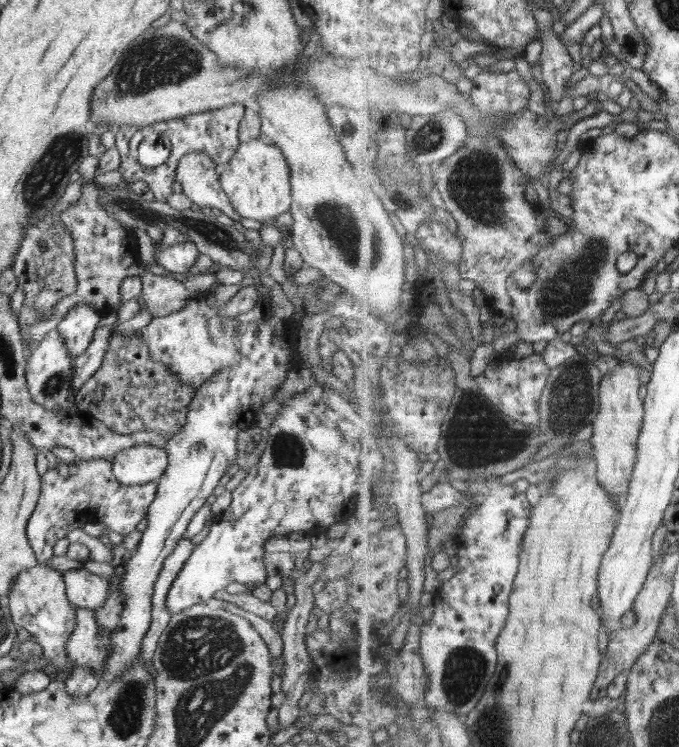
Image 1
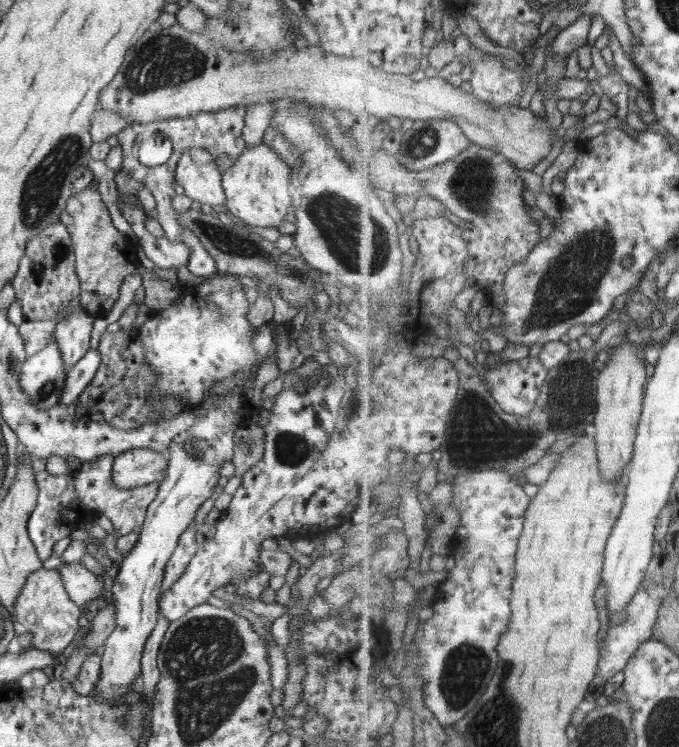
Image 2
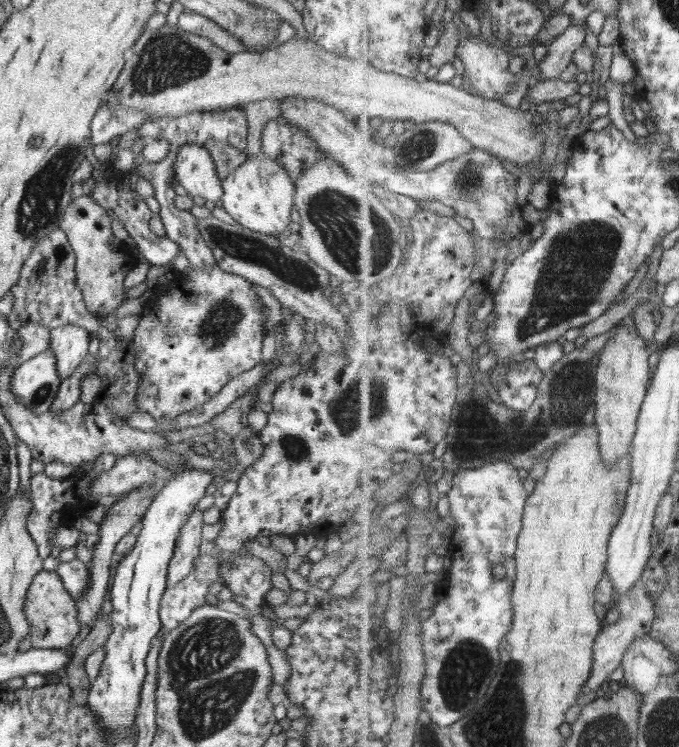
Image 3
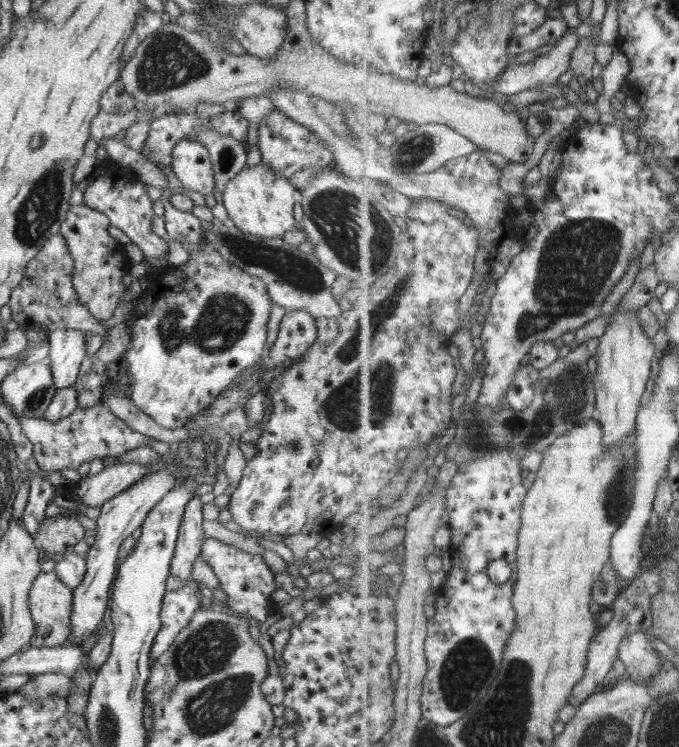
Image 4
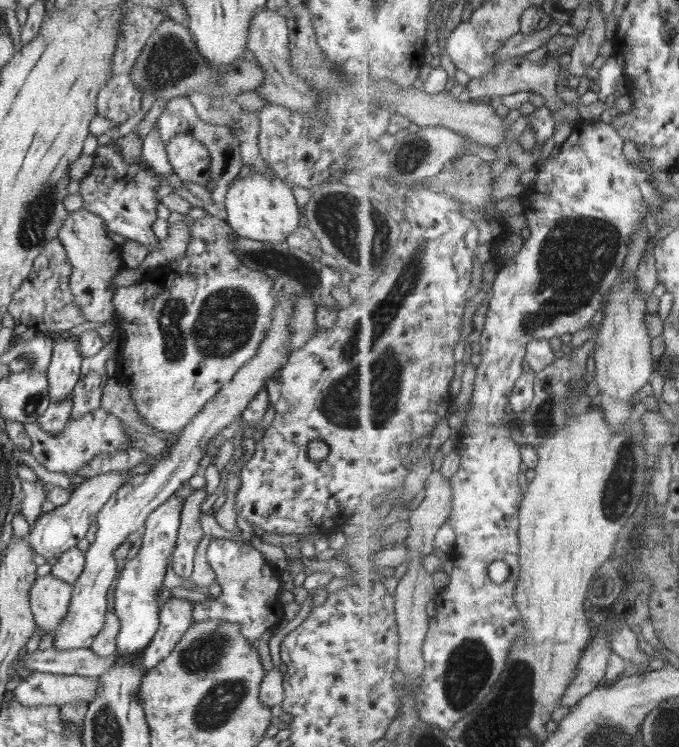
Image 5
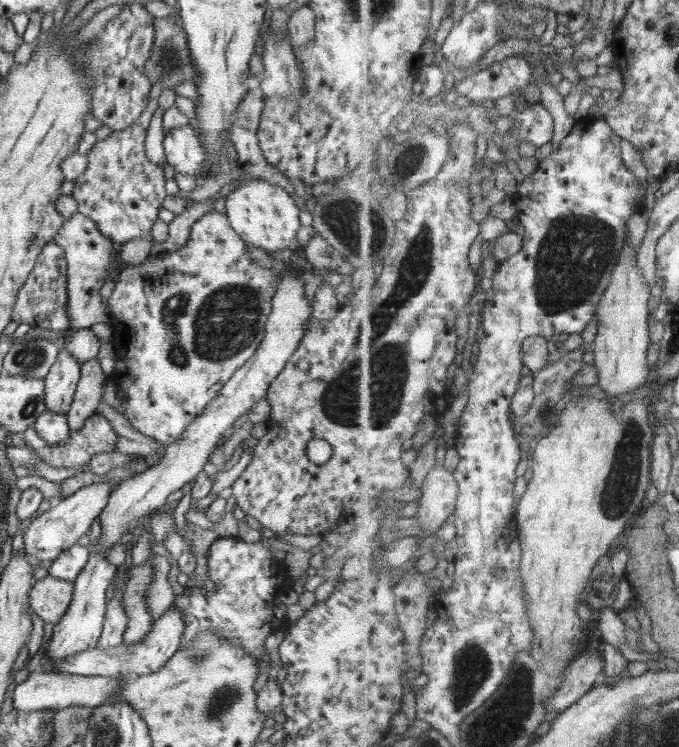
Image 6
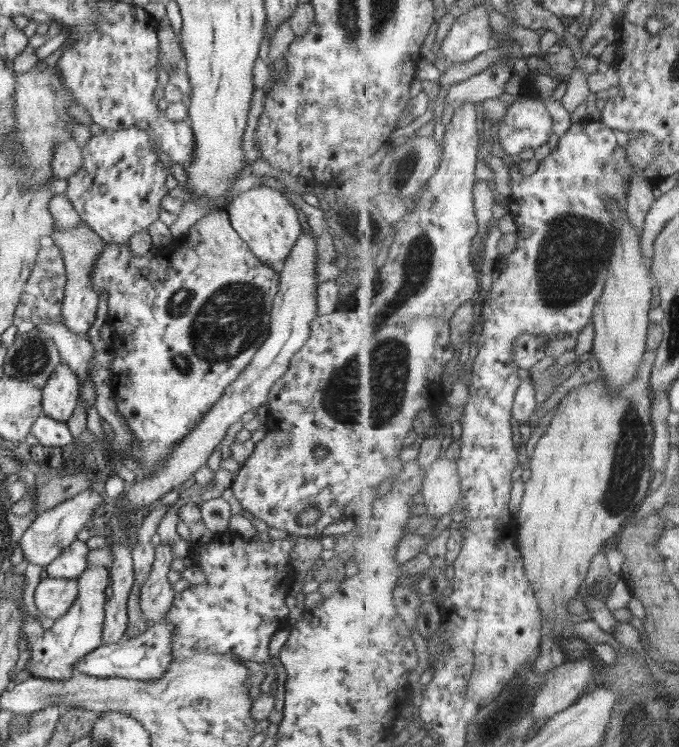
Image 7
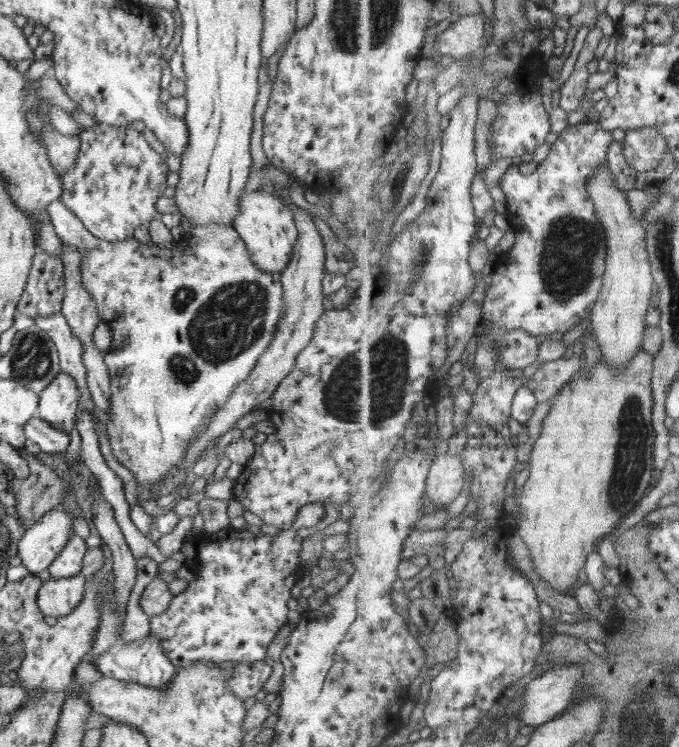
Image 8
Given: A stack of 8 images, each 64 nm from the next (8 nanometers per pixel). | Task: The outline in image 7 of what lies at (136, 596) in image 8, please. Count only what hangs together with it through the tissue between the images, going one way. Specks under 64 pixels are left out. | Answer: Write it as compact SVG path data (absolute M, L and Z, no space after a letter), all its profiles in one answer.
M162 504L155 505L153 509L149 510L147 513L144 513L144 519L138 525L137 543L135 544L135 547L131 549L133 567L135 570L135 584L131 588L131 594L127 602L129 625L128 628L126 629L126 632L123 634L124 640L131 639L137 637L138 635L141 635L148 628L150 624L150 622L145 618L145 616L142 613L142 610L140 609L141 608L140 589L144 584L145 580L148 578L148 575L150 574L150 569L152 568L152 563L154 562L155 559L155 548L154 545L150 543L152 542L152 536L156 534L159 522L162 520L162 518L164 518L164 515L166 515L168 512L170 512L168 505L162 505Z

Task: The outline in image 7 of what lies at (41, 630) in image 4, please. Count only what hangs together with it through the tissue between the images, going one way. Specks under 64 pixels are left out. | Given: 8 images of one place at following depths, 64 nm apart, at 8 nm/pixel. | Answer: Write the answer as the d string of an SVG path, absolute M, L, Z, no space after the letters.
M47 577L40 579L34 594L36 607L46 618L57 621L76 602L78 583L77 578Z

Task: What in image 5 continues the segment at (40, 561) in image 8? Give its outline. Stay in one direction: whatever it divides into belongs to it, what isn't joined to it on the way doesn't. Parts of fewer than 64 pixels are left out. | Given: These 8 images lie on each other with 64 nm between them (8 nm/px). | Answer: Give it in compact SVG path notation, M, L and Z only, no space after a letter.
M116 471L102 473L87 478L74 490L70 499L64 505L60 505L48 513L41 513L41 517L35 522L35 526L28 532L27 538L31 547L40 561L47 561L49 558L59 556L69 548L78 544L84 538L90 528L90 516L96 514L102 505L129 479L128 472Z

